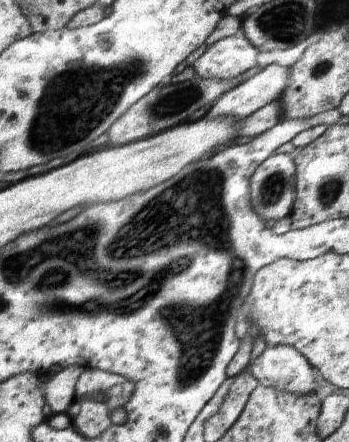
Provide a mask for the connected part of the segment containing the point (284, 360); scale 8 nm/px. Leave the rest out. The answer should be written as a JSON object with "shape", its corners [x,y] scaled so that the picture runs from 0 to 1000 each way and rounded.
{"shape":[[[765,783],[716,826],[716,844],[742,871],[857,896],[905,887],[903,835],[840,783]]]}

